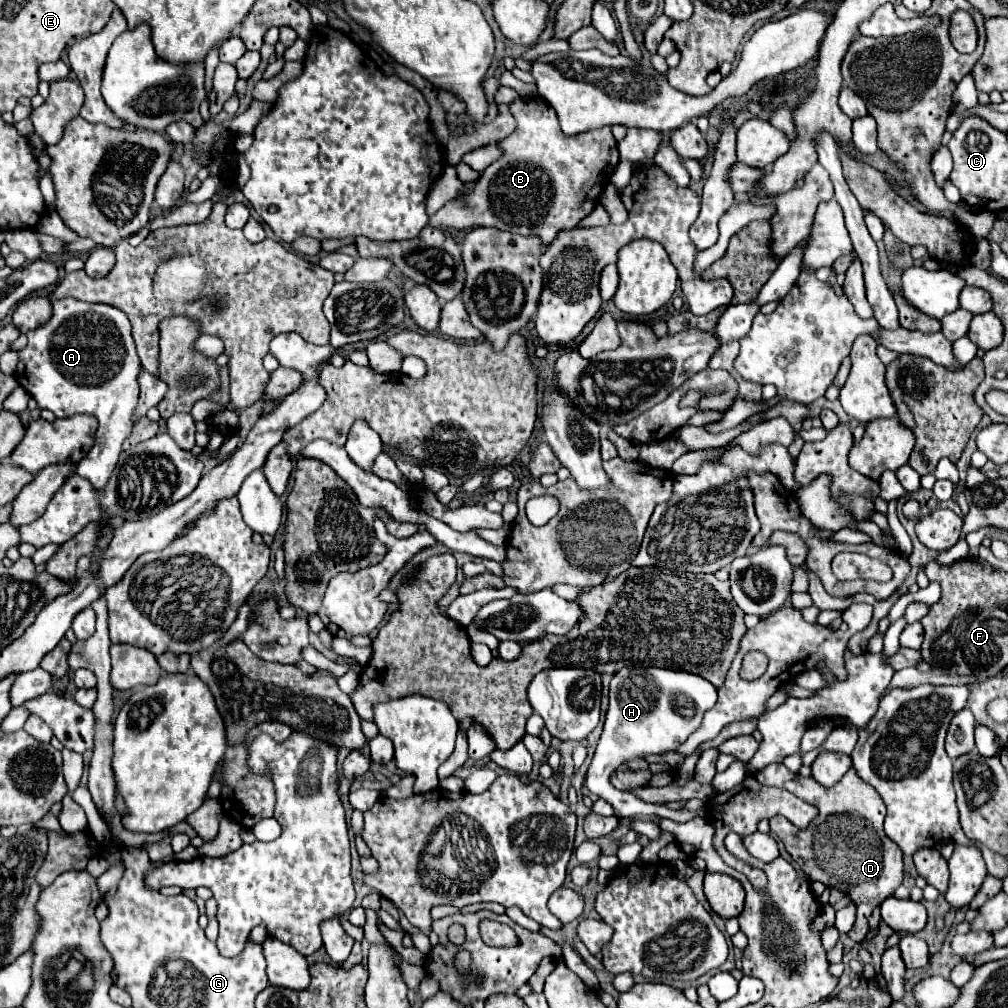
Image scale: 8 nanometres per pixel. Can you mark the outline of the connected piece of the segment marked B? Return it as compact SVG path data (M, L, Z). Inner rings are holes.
M520 97L510 103L510 113L516 119L516 131L500 141L502 157L488 165L480 179L466 183L460 197L448 201L438 213L430 217L430 225L436 229L470 229L470 227L496 227L500 231L518 233L524 237L540 237L546 245L556 237L560 229L576 227L584 217L588 217L594 207L596 199L610 181L620 157L616 149L616 141L612 137L610 127L594 129L588 133L580 133L576 137L564 137L560 133L560 125L556 121L554 109L540 97Z

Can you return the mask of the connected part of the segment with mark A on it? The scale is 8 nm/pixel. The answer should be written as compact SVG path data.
M72 297L52 301L54 313L48 323L40 325L32 333L26 333L28 345L18 353L18 367L14 377L18 383L36 399L40 409L52 411L56 417L70 417L76 413L88 413L98 419L96 445L90 449L88 457L78 463L78 475L88 479L94 489L102 491L112 475L116 461L122 451L124 439L132 431L132 413L138 403L138 371L140 361L130 335L130 321L124 311L114 309L106 303L84 303Z

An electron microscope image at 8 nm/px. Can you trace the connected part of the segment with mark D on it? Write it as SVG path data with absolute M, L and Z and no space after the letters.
M776 763L758 771L756 779L760 785L782 787L818 807L818 817L804 831L796 829L784 817L772 817L770 829L782 839L786 851L802 867L810 881L822 881L824 885L832 885L844 891L856 903L858 915L848 935L850 939L860 943L868 935L868 919L874 907L878 907L886 897L894 895L894 891L902 885L904 865L900 847L896 847L882 829L886 815L884 803L872 787L860 787L860 777L854 769L850 769L848 773L836 785L822 787L814 777L796 775L788 771L782 763Z

